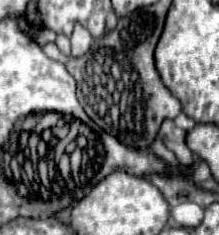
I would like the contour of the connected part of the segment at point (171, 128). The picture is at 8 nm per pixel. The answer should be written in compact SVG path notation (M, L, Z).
M165 119L161 125L161 131L159 131L159 139L165 143L167 149L171 149L177 155L179 163L183 167L191 167L193 165L193 153L185 143L185 135L187 135L187 131L179 129L171 119Z

